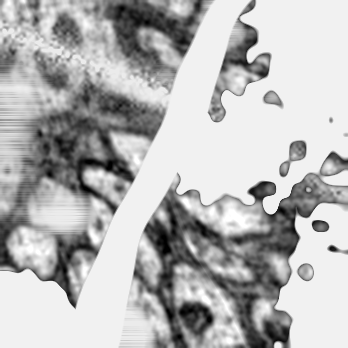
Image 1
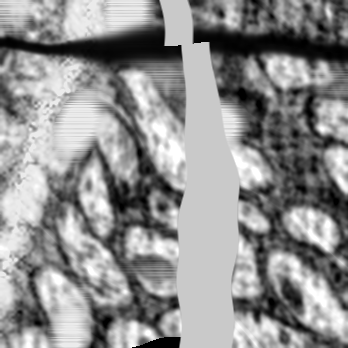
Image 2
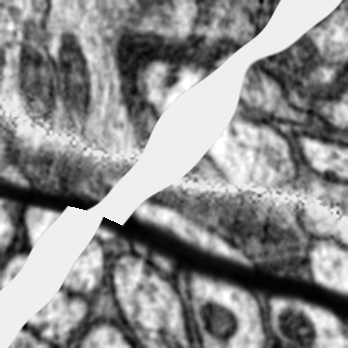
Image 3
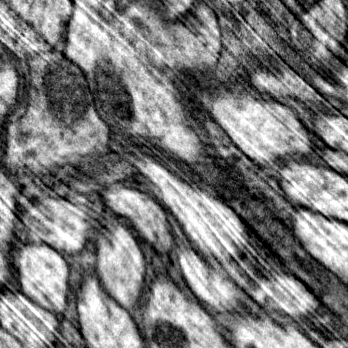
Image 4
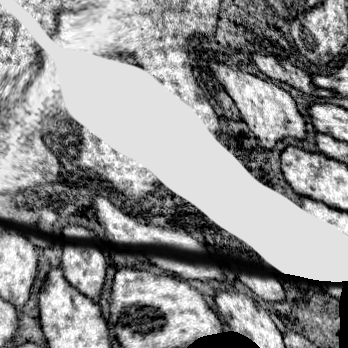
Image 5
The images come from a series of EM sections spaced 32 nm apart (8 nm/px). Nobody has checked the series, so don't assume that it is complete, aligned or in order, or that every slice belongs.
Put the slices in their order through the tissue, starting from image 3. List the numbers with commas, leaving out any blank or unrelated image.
3, 1, 2, 4, 5

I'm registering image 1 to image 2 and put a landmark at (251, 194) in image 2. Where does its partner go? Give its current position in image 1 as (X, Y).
(237, 248)

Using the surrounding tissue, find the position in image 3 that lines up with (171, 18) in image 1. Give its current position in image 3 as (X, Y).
(177, 47)

